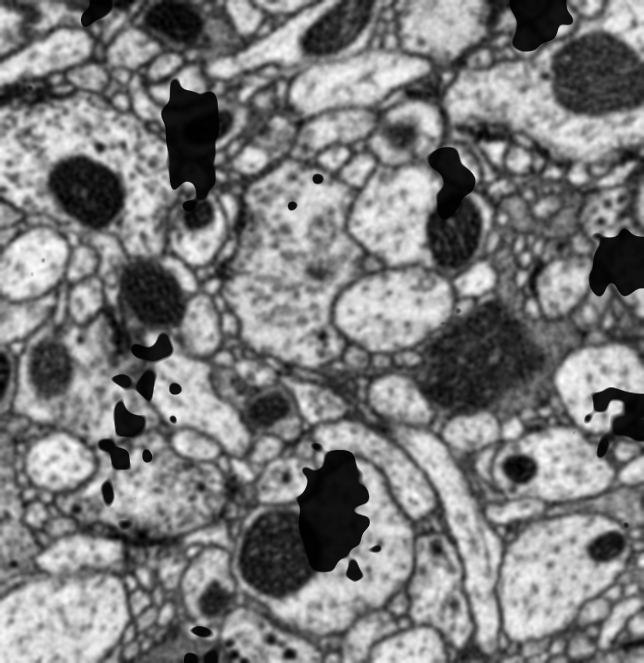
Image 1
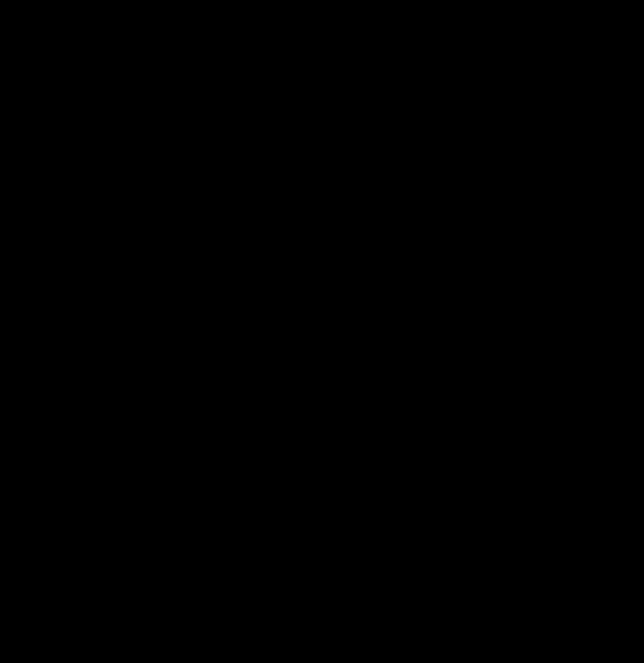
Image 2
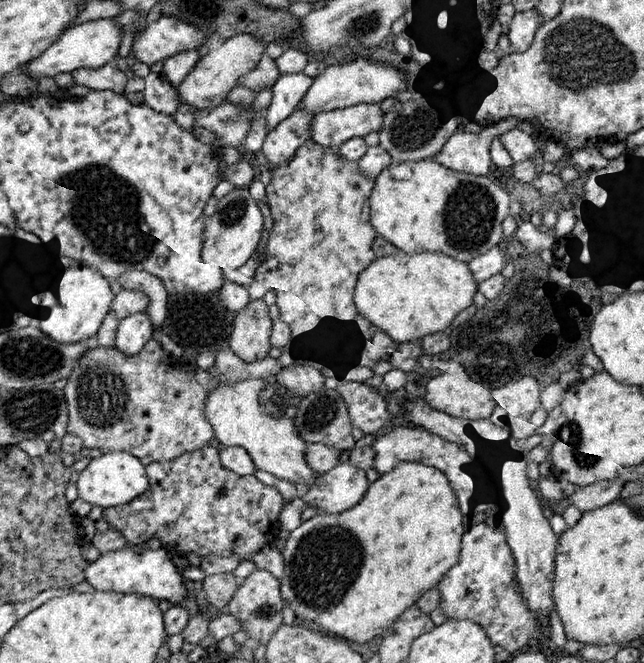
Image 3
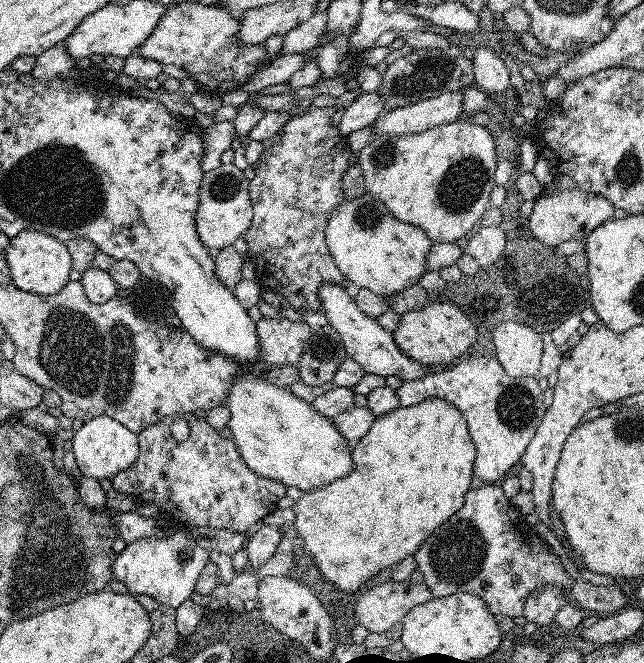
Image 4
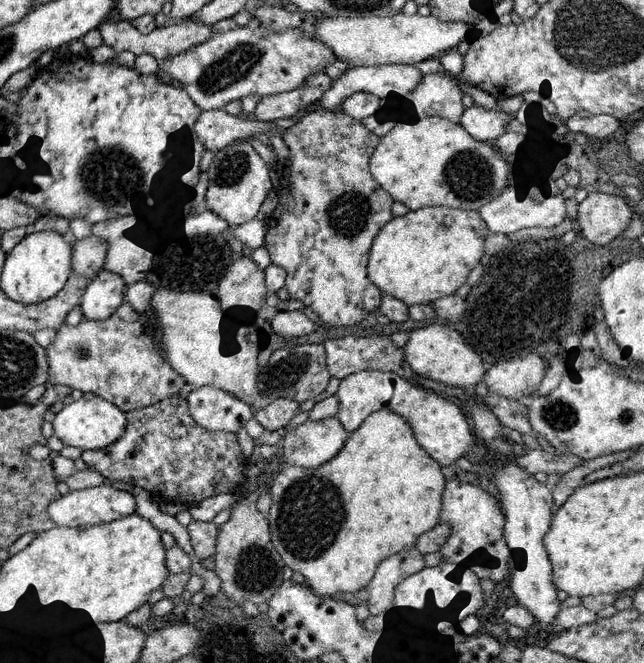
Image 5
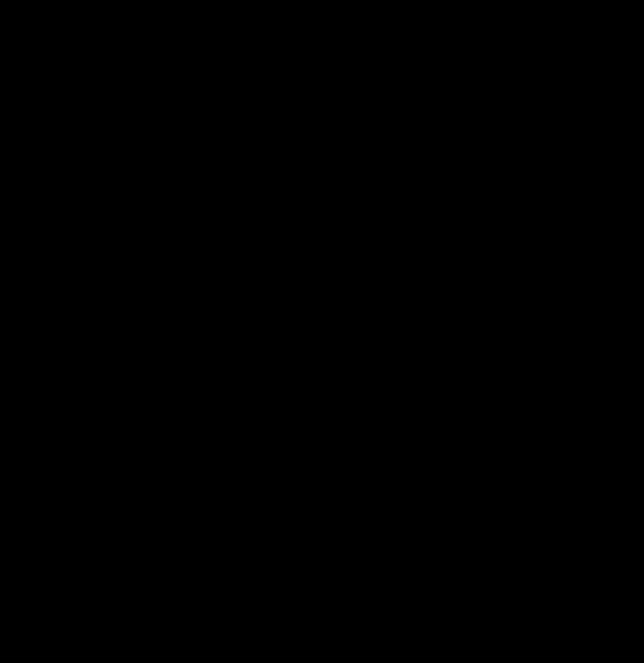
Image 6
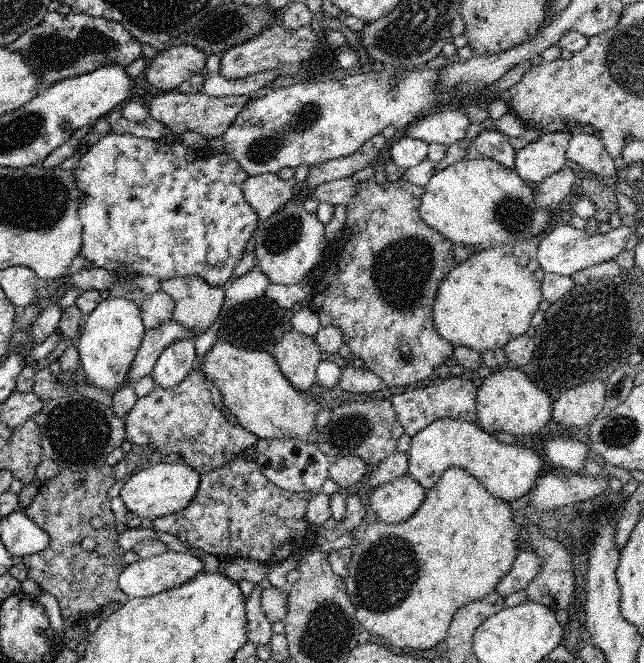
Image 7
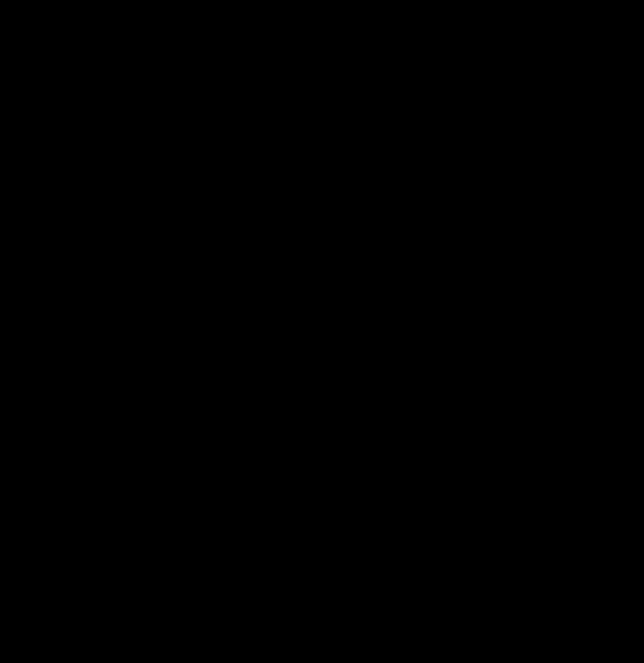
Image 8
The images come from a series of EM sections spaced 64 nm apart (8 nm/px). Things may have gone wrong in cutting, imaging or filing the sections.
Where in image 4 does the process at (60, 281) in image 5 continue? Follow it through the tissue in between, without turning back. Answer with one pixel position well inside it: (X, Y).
(38, 263)

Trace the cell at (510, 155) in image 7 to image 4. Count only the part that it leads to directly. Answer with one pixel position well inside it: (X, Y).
(423, 75)

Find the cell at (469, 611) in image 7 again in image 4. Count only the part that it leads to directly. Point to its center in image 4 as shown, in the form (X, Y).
(384, 607)

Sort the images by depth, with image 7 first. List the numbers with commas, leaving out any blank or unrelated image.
7, 5, 1, 3, 4

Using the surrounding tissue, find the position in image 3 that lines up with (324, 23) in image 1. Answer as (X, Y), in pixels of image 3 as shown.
(345, 20)

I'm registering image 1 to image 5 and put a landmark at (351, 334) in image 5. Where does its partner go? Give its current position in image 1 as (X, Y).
(316, 382)

